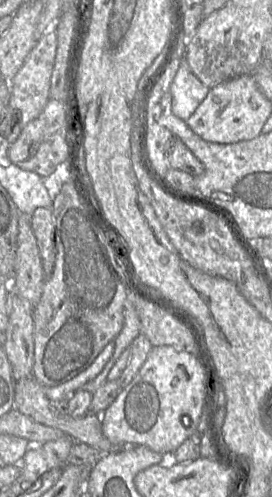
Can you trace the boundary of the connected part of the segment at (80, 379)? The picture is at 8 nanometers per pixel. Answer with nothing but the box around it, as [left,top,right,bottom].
[45,342,115,402]

